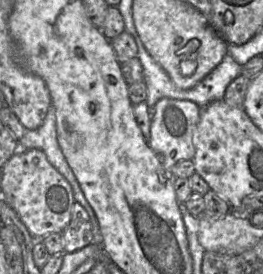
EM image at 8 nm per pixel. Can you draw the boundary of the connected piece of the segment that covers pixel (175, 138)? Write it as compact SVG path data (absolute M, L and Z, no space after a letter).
M161 98L151 112L149 148L156 154L163 168L170 174L179 161L193 160L195 148L192 137L200 118L201 108L194 102Z

